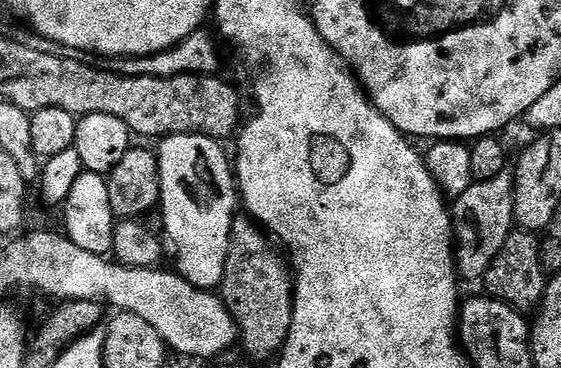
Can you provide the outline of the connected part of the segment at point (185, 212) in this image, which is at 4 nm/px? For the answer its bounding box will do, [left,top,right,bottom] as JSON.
[158,134,237,291]

